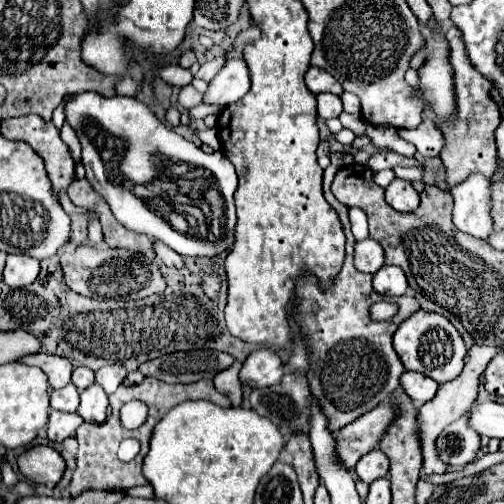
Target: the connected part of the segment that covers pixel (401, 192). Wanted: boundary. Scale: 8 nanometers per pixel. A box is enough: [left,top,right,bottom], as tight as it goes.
[386,178,420,212]

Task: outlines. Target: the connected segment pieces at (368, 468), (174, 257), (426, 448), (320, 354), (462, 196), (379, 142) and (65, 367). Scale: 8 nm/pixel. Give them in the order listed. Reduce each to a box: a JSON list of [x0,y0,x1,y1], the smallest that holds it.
[[354,448,390,484],[154,242,184,268],[418,342,500,474],[296,154,420,432],[452,174,492,240],[365,124,417,157],[20,352,74,388]]

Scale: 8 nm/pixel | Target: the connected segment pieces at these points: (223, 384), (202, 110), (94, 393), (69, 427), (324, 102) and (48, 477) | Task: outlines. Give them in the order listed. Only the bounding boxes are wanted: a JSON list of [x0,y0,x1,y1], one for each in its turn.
[[214,362,242,406],[189,103,220,119],[78,384,108,422],[48,410,84,442],[318,94,342,120],[18,446,64,484]]

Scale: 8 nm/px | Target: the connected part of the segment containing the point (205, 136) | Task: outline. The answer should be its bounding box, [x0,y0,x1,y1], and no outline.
[194,128,222,150]

